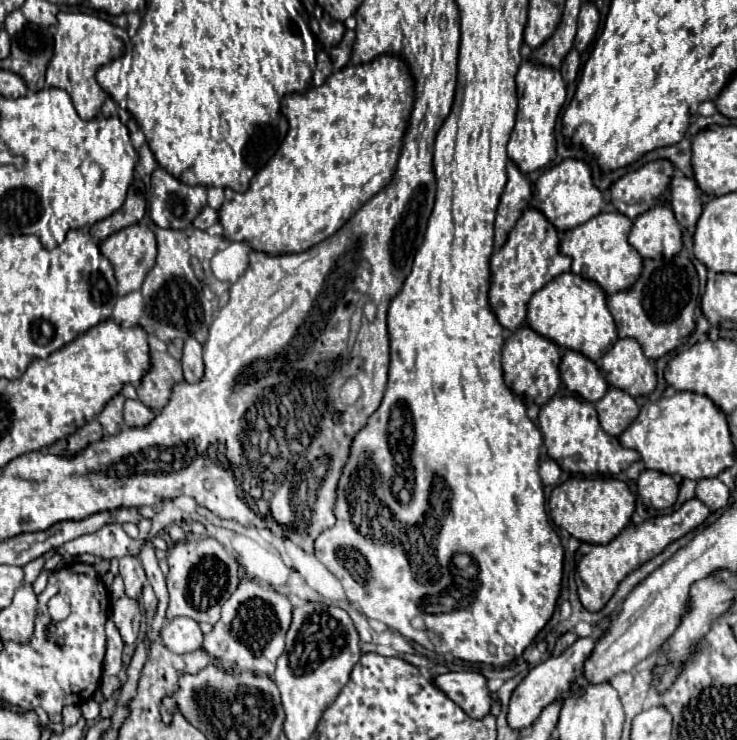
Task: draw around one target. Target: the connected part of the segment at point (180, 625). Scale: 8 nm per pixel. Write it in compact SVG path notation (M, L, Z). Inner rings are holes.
M173 618L161 628L163 644L175 654L187 654L201 648L203 632L195 620Z

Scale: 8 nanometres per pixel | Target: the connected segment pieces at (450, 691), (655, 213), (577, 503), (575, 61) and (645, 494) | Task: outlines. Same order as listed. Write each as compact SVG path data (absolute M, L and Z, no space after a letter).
M447 672L447 674L435 676L433 684L437 684L437 688L441 688L473 720L483 720L489 714L491 698L487 690L487 680L481 674Z
M653 206L651 210L637 216L629 230L629 244L643 258L651 260L669 260L679 254L683 240L673 210L665 206Z
M569 478L565 484L555 486L549 510L553 522L567 530L573 538L589 544L609 544L617 532L621 532L635 512L635 496L629 492L627 484L615 478Z
M573 48L569 52L569 56L565 56L565 60L561 64L561 74L565 76L567 82L573 82L577 78L577 72L579 72L579 52Z
M643 470L637 480L637 490L643 502L657 510L671 508L679 496L677 482L669 474L657 470Z

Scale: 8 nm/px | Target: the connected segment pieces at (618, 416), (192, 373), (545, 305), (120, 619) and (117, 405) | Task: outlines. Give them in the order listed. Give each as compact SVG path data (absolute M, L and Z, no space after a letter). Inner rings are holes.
M609 388L607 394L595 404L595 410L603 432L609 436L619 436L639 414L635 400L617 388Z
M189 336L185 340L185 348L183 348L183 376L187 382L197 382L203 376L203 358L201 358L201 344Z
M565 272L553 278L533 294L527 308L527 326L557 346L581 352L593 362L599 362L617 340L617 328L607 308L605 292L595 282L585 280L573 272Z
M123 596L113 602L109 618L115 622L115 626L121 632L121 638L125 644L133 644L139 636L139 626L143 618L143 610L139 600L133 600L129 596Z
M123 394L113 396L105 404L103 412L97 416L97 420L101 422L101 426L105 428L107 434L117 434L125 426L125 422L123 422L123 402L125 402Z

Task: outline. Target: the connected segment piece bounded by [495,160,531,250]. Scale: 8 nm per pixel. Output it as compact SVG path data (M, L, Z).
M509 160L507 162L507 186L501 194L501 202L499 202L497 218L495 218L495 248L497 250L505 244L509 230L521 218L525 208L529 208L529 200L531 200L531 182L517 168L517 164Z

